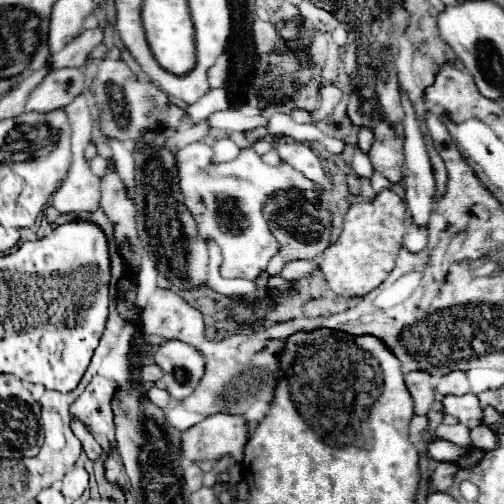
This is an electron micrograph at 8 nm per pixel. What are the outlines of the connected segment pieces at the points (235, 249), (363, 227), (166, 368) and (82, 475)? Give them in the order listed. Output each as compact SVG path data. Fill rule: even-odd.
M192 143L192 145L186 145L184 149L180 149L178 153L176 153L176 165L178 165L178 175L180 175L180 189L182 189L182 195L184 195L184 203L186 203L186 207L190 209L190 213L194 215L194 219L198 221L198 233L200 233L200 237L202 239L208 239L208 237L214 237L216 239L216 243L220 245L220 249L222 249L222 257L224 257L224 261L222 261L222 267L220 267L220 273L222 273L222 277L242 277L242 279L250 279L250 281L254 281L264 269L266 269L266 265L268 265L268 261L272 259L272 255L276 255L278 253L278 241L272 237L272 233L270 233L270 229L268 229L268 225L266 225L266 219L262 217L262 205L268 201L268 197L274 193L274 191L278 191L278 189L300 189L302 193L304 193L304 197L306 199L310 199L310 201L314 201L316 205L320 205L318 203L318 199L316 199L316 183L314 181L310 181L310 179L306 179L302 173L298 173L296 169L292 169L290 165L286 165L286 163L280 163L280 165L276 165L276 167L270 167L270 165L266 165L266 163L262 163L262 159L256 155L256 151L252 149L252 147L246 147L246 149L242 149L240 151L240 155L234 159L234 161L228 161L228 163L220 163L220 165L212 165L212 147L208 147L208 145L204 145L204 143Z
M382 189L372 201L354 203L344 217L340 237L318 257L328 287L342 297L362 297L376 289L392 271L404 233L406 205L392 189Z
M172 339L154 351L154 363L162 369L166 391L174 399L186 399L204 375L204 357L188 343Z
M76 465L74 469L70 469L64 475L64 479L62 479L62 495L68 501L78 499L86 489L88 489L88 473L86 473L84 467Z

